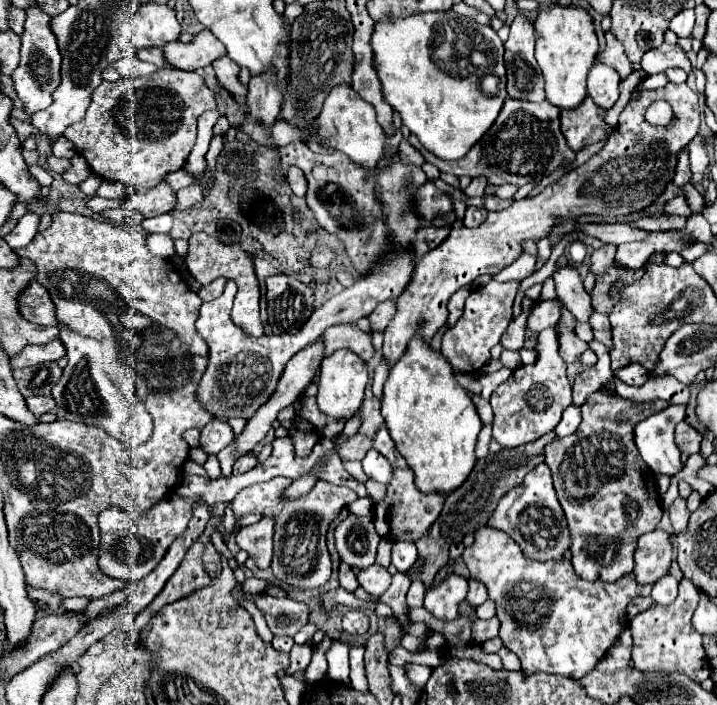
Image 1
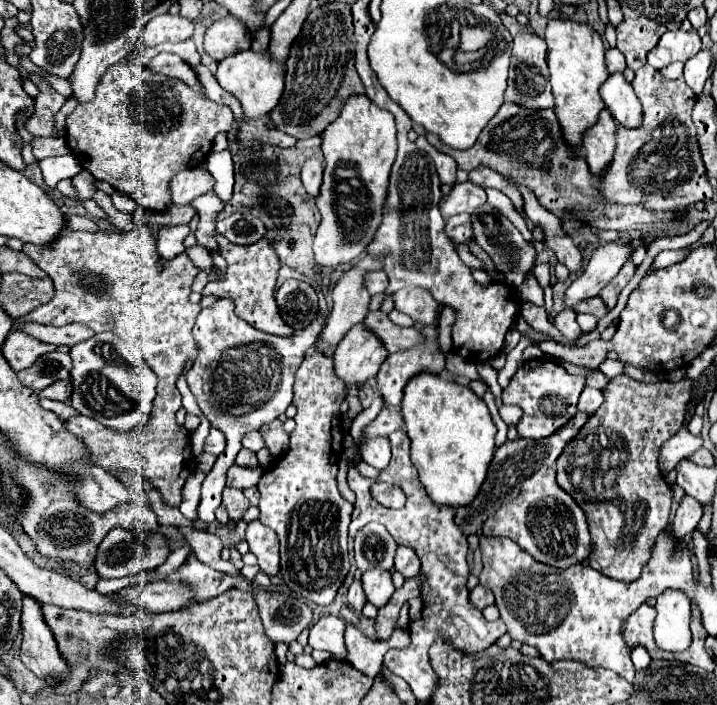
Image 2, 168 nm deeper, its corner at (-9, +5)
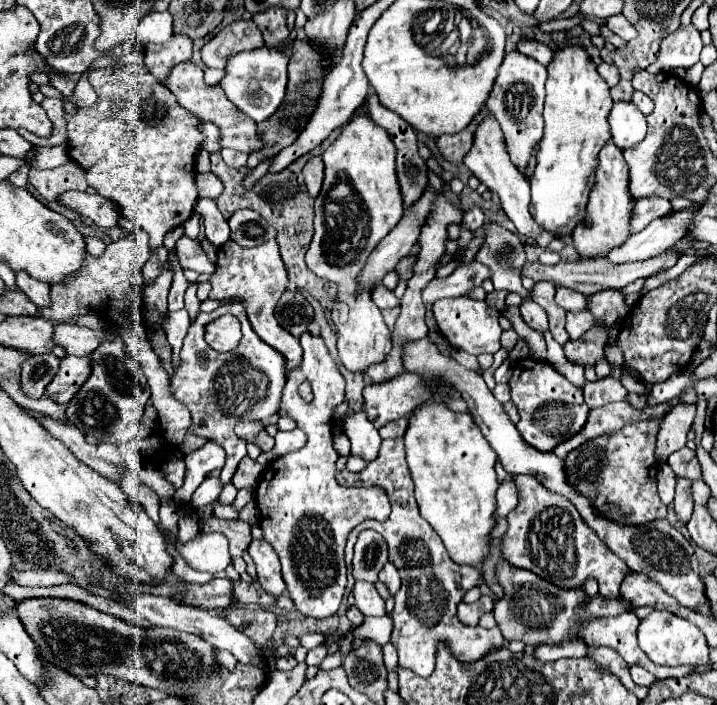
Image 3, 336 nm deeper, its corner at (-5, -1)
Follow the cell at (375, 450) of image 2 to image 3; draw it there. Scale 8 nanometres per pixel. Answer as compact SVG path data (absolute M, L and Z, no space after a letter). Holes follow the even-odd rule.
M352 412L344 418L344 434L348 436L348 440L352 442L352 454L362 456L364 460L374 460L378 456L378 448L380 448L380 434L378 430L372 426L372 422L368 420L366 412Z

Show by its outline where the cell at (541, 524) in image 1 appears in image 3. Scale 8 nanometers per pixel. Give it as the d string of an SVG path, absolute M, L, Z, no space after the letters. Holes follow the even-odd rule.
M520 474L514 482L520 490L520 504L508 514L510 526L504 536L504 558L512 566L530 570L564 590L582 588L588 578L596 578L600 596L620 598L620 584L632 570L584 524L574 504L546 490L532 476Z

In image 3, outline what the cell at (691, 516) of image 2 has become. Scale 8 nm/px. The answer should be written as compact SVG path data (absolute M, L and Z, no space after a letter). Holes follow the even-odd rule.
M676 478L678 484L676 484L676 498L674 498L674 508L676 508L676 514L680 516L680 520L686 524L692 516L692 508L694 508L694 500L692 500L692 492L690 492L690 486L692 482L688 478Z

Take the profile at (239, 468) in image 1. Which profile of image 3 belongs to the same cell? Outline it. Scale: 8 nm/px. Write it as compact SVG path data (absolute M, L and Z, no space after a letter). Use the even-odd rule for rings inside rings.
M244 456L240 460L240 464L238 464L238 470L236 470L234 478L232 478L232 484L238 490L240 488L254 488L258 484L262 472L264 472L264 466L262 464L258 464L256 460L252 460L250 456Z

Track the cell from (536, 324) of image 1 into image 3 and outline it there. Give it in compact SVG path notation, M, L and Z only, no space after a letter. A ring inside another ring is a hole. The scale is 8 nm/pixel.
M684 208L674 210L672 216L664 216L664 220L654 220L652 224L648 224L648 228L630 236L620 248L614 248L608 254L608 260L616 264L626 264L662 254L686 236L688 224L692 222L694 214L694 208Z

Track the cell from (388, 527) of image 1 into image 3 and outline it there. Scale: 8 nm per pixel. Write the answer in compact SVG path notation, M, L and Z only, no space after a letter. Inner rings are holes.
M382 440L380 456L362 472L340 472L338 482L342 486L380 486L386 490L392 514L386 522L368 520L362 522L354 532L348 536L346 544L346 562L352 562L352 550L356 544L356 538L362 530L376 530L384 536L388 544L388 560L398 568L402 578L402 588L394 596L394 630L392 630L392 644L398 650L398 660L402 668L414 670L418 676L428 678L434 672L436 662L436 650L438 644L446 644L452 648L452 656L456 656L462 662L474 662L480 660L492 646L500 646L504 642L500 628L486 630L482 626L464 626L456 618L456 606L462 600L462 596L474 588L480 580L480 572L476 568L458 566L448 556L440 536L430 528L430 524L420 516L418 504L414 498L414 482L410 478L410 470L406 466L406 454L404 454L404 442L398 440Z

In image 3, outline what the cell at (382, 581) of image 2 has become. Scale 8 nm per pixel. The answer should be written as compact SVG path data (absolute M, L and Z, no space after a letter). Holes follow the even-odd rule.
M356 582L354 590L354 600L356 600L356 608L364 614L364 616L384 616L384 600L380 598L378 590L374 588L374 584L370 582Z

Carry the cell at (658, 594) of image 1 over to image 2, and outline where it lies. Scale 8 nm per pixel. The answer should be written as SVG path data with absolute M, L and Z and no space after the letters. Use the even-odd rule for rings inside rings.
M664 590L664 594L658 596L656 602L656 622L654 622L654 640L662 650L670 652L682 652L690 646L692 634L690 634L690 602L688 596L682 590Z

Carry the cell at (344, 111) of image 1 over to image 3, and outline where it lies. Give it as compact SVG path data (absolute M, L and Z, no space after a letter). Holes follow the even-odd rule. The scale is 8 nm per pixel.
M356 116L352 118L352 122L344 126L342 134L332 142L332 146L328 146L328 150L322 154L322 160L326 166L324 170L326 178L314 204L314 210L316 210L314 238L306 252L306 266L318 278L324 278L338 286L338 294L336 294L336 302L332 310L332 322L338 328L338 354L350 372L364 372L370 364L384 360L392 348L390 330L384 324L380 308L376 308L376 304L372 302L372 286L362 288L356 278L362 272L370 252L398 224L404 212L404 206L400 200L400 184L396 180L396 148L388 132L376 126L372 118Z

